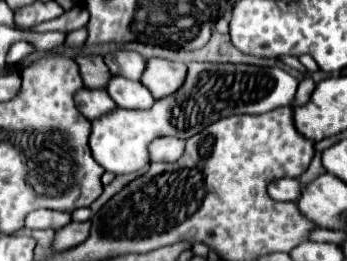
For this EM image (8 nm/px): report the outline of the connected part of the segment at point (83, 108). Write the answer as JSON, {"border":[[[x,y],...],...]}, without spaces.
{"border":[[[81,88],[81,90],[75,92],[75,106],[77,106],[77,110],[85,118],[95,120],[95,116],[103,116],[109,110],[113,110],[115,102],[107,96],[105,90],[87,90],[87,88]]]}

